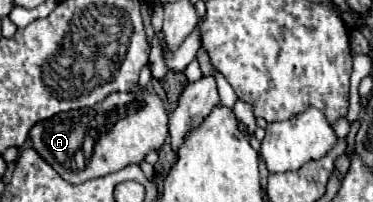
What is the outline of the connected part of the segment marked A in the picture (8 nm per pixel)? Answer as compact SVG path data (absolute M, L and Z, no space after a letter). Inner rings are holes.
M113 92L93 108L61 112L51 120L41 120L29 132L33 148L55 168L55 172L69 184L83 184L87 180L107 176L129 164L139 164L149 150L159 150L169 134L169 114L165 102L147 92L133 94ZM115 116L115 122L109 118ZM89 152L89 162L87 162Z

